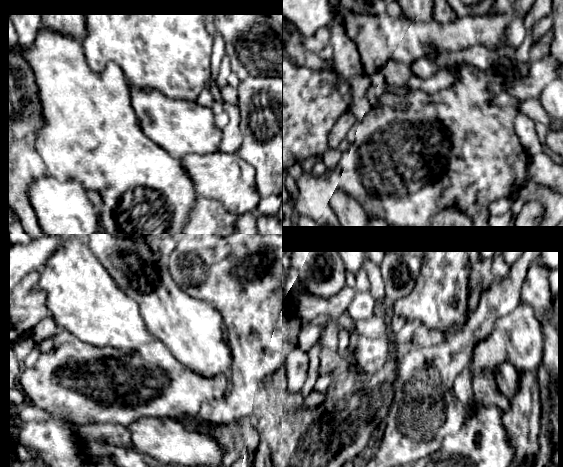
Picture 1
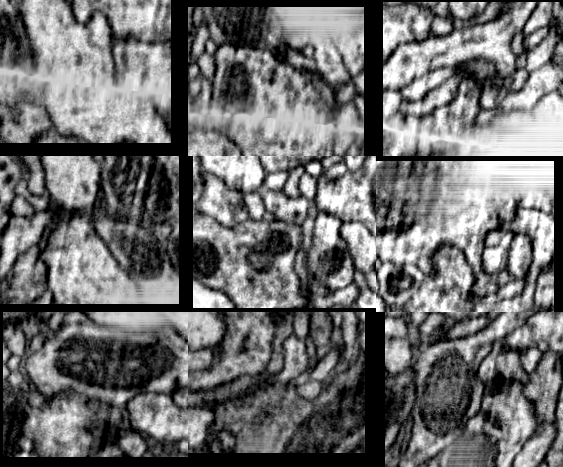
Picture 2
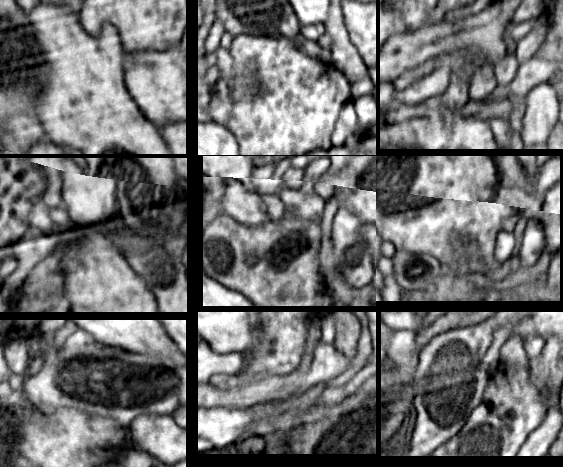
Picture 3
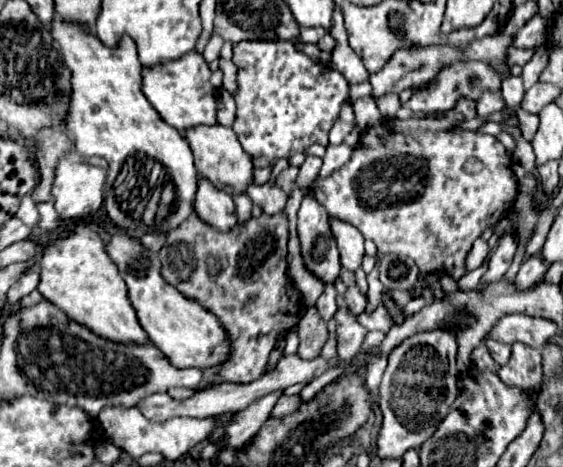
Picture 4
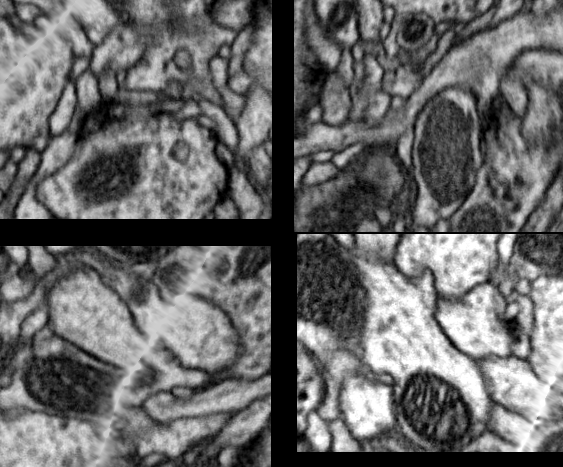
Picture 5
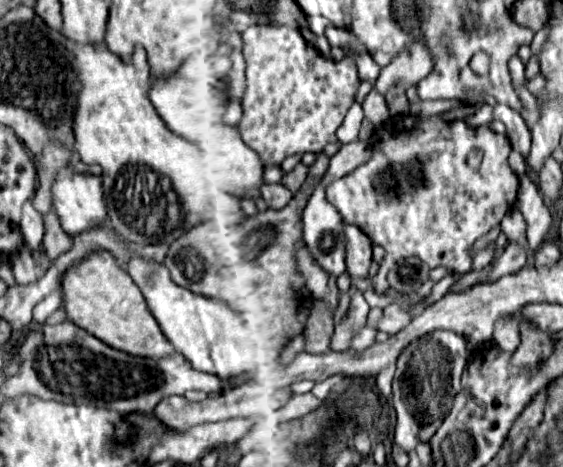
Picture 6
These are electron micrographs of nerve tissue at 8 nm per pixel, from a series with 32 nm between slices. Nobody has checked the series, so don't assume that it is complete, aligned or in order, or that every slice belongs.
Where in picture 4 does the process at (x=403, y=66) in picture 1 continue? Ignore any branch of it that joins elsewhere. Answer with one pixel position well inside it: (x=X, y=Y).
(x=388, y=106)

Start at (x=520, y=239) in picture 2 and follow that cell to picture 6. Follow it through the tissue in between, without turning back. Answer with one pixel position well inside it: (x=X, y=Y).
(x=511, y=262)

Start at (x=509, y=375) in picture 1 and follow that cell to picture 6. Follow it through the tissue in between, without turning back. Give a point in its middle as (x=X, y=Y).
(x=506, y=332)

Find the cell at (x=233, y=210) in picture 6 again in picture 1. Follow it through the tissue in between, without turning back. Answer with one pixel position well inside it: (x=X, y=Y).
(x=208, y=224)

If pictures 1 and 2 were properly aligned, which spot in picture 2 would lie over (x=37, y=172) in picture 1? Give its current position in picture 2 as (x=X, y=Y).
(x=38, y=121)

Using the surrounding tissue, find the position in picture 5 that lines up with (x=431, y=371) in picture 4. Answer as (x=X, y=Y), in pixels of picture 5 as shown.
(x=456, y=134)

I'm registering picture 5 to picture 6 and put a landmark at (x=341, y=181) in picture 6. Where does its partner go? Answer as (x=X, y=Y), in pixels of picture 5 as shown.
(x=52, y=179)

